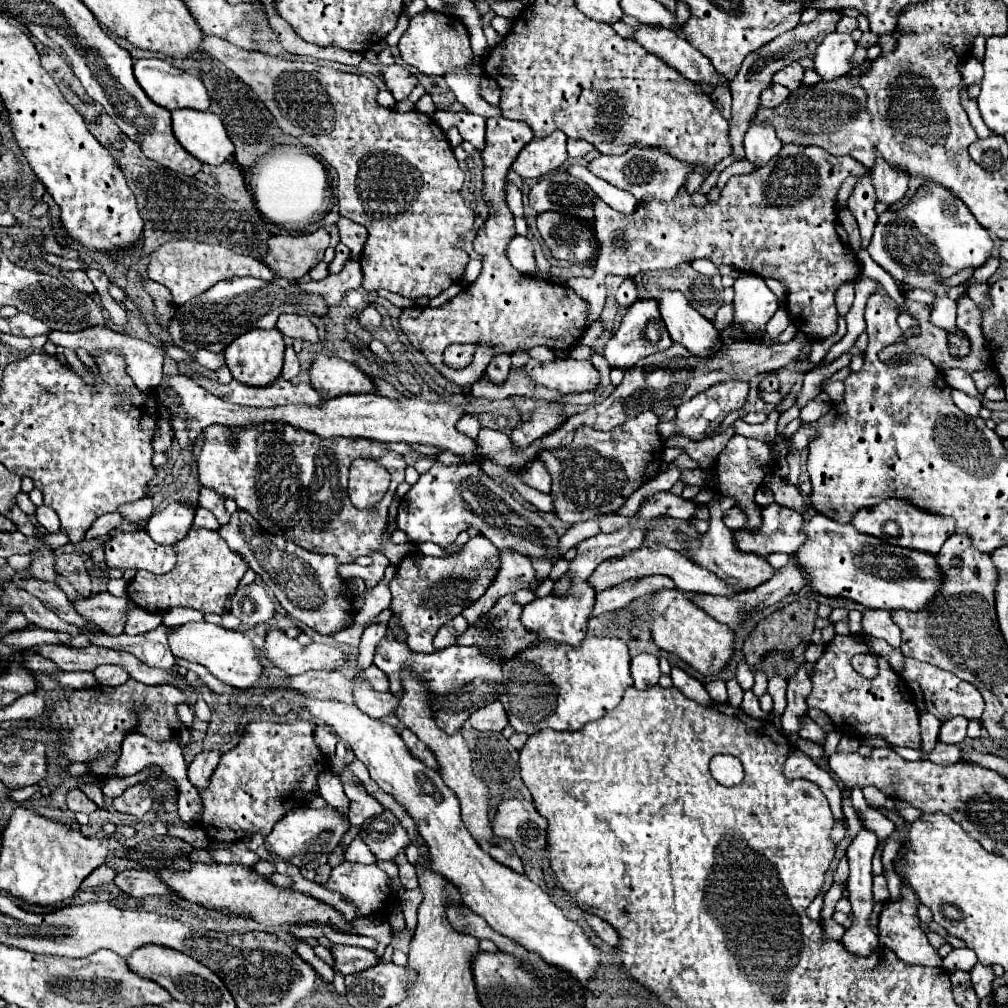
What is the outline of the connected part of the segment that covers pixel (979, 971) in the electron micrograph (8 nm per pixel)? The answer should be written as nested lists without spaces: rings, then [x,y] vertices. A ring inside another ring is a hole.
[[[975,964],[971,970],[971,982],[973,982],[973,990],[977,994],[977,998],[985,998],[991,992],[991,982],[993,982],[995,974],[991,970],[991,966],[983,966],[983,964]]]

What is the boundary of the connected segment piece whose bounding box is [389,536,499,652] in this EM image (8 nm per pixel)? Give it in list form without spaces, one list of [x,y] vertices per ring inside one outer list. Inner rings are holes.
[[[477,536],[471,538],[459,556],[433,558],[413,552],[397,564],[395,578],[389,584],[393,594],[391,608],[399,616],[401,626],[407,630],[407,646],[413,652],[433,652],[433,638],[437,630],[465,606],[485,594],[499,566],[499,552],[491,540]]]

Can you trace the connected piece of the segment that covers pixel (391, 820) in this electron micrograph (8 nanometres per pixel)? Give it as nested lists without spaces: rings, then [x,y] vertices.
[[[383,810],[363,822],[359,836],[377,856],[377,860],[393,860],[401,850],[405,850],[411,840],[403,824],[391,810]]]

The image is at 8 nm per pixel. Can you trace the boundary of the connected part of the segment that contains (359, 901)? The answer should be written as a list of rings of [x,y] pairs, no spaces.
[[[345,860],[333,868],[329,880],[321,886],[327,890],[333,890],[333,892],[339,892],[347,902],[351,902],[355,906],[357,918],[369,918],[369,916],[389,918],[389,914],[397,908],[397,896],[391,888],[389,876],[383,870],[379,870],[375,864],[365,866],[359,862],[347,862]]]

